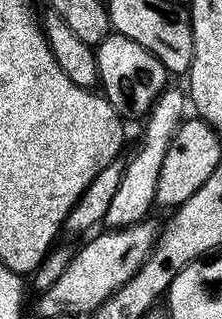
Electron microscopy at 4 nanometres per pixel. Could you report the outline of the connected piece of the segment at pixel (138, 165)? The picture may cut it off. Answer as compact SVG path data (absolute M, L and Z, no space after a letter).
M169 86L154 102L153 109L147 113L147 119L144 121L144 123L146 122L145 133L141 136L141 145L138 146L137 153L133 157L129 156L126 159L119 190L116 191L115 198L112 198L111 206L108 207L104 218L104 223L110 229L128 228L131 224L140 224L150 215L149 207L154 207L157 198L159 170L163 170L163 158L167 154L173 136L187 116L185 104L187 108L186 93L182 89L180 92L179 89Z

